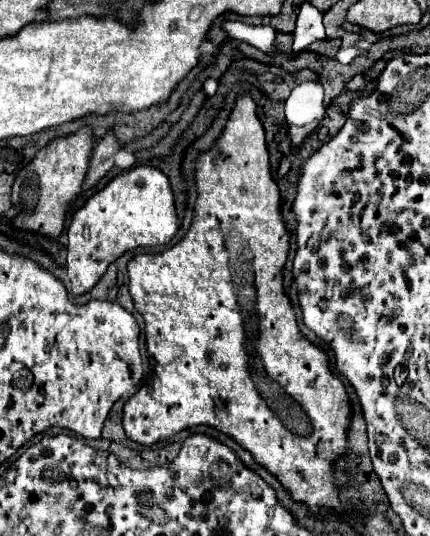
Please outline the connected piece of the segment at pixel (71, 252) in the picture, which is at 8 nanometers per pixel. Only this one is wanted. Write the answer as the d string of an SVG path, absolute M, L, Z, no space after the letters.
M132 167L126 173L116 175L104 189L94 193L82 209L78 209L72 217L72 223L68 227L68 261L66 261L66 271L68 271L68 291L72 295L84 295L88 293L98 279L104 275L108 265L116 261L122 253L132 251L136 247L146 247L146 245L166 245L178 229L178 219L176 219L176 207L174 207L174 197L172 189L168 183L168 177L156 169L156 167Z

